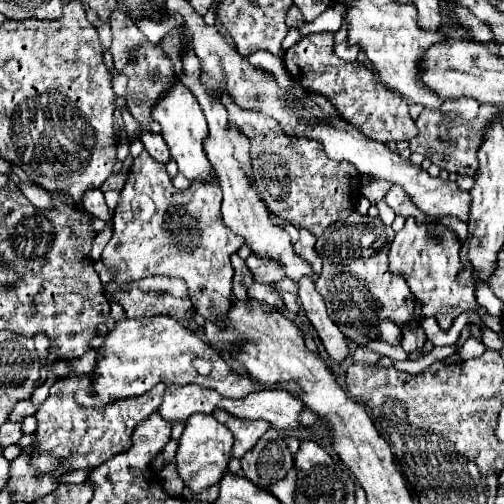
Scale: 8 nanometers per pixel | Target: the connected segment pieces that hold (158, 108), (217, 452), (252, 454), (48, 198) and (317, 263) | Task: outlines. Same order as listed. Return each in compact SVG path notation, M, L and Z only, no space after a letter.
M172 84L164 96L152 106L152 120L156 120L162 128L162 138L170 148L170 156L178 162L178 170L188 180L210 180L214 178L214 170L204 154L204 140L208 136L208 124L196 102L194 94L184 84Z
M192 414L188 418L186 428L180 436L176 464L178 464L178 472L184 484L190 486L194 494L210 488L212 484L218 484L222 474L228 470L228 462L232 458L232 444L234 444L232 434L210 414Z
M270 428L242 458L246 478L264 490L268 490L272 482L278 482L278 478L284 478L292 466L294 458L276 428Z
M20 182L20 190L22 190L24 196L26 196L32 204L36 204L38 208L48 208L48 206L52 206L52 194L50 194L48 190L44 190L44 188L40 188L40 186L32 184L32 182Z
M298 228L298 232L300 232L300 238L298 238L298 242L294 244L296 254L298 254L300 258L304 258L304 260L312 266L312 270L314 270L316 274L320 274L320 270L322 270L322 260L318 258L318 252L316 252L316 248L314 248L316 236L314 236L312 232L304 230L304 228Z

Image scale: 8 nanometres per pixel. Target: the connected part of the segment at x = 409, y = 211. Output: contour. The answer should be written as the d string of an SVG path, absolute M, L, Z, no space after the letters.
M392 184L392 188L388 190L388 194L384 196L384 202L400 216L408 218L408 216L414 216L418 222L424 222L428 216L422 212L422 210L416 210L414 202L408 198L408 194L404 194L404 190L396 184Z

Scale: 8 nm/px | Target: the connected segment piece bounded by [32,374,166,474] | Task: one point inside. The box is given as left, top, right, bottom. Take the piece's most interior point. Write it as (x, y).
(82, 437)

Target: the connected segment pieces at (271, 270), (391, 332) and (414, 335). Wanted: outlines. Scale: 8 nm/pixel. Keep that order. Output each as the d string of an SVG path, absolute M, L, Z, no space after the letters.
M250 254L246 258L246 264L248 268L252 270L256 282L280 282L284 278L284 268L280 266L280 262L272 260L272 258L260 258L260 256L254 256Z
M384 318L376 324L376 328L378 328L378 340L382 340L386 344L392 344L392 346L398 346L402 342L402 332L392 320Z
M404 326L404 342L402 342L402 348L404 348L406 352L416 350L424 340L426 340L426 336L424 336L424 332L422 332L422 326L418 326L416 330L412 330L410 326Z

